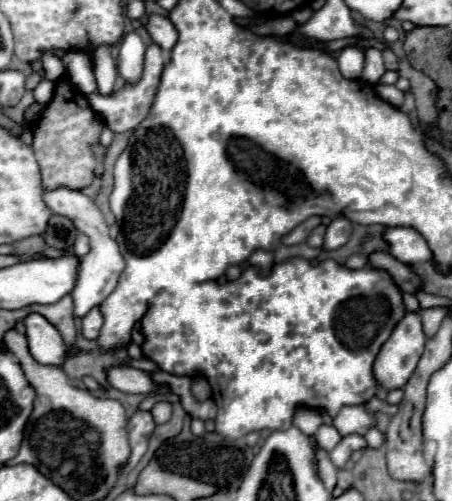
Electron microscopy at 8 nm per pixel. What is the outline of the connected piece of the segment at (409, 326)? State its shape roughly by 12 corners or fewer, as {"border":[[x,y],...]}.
{"border":[[407,312],[377,354],[377,382],[405,386],[423,354],[421,316]]}

